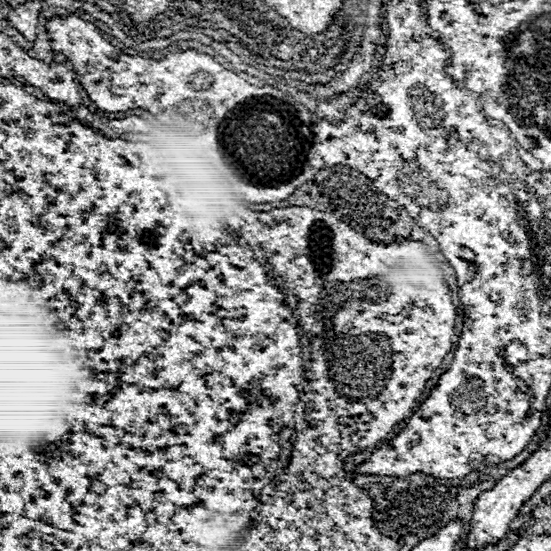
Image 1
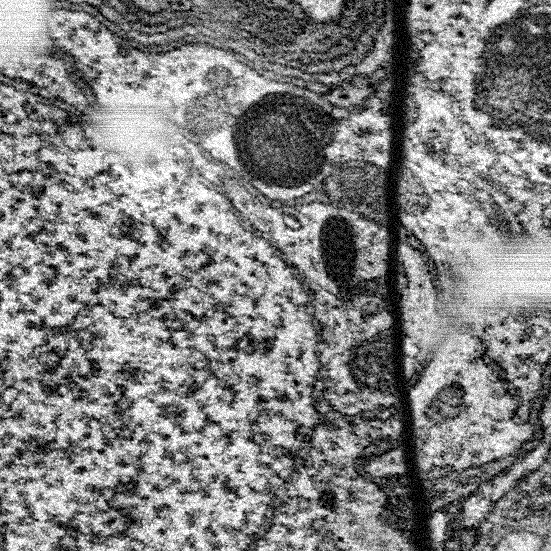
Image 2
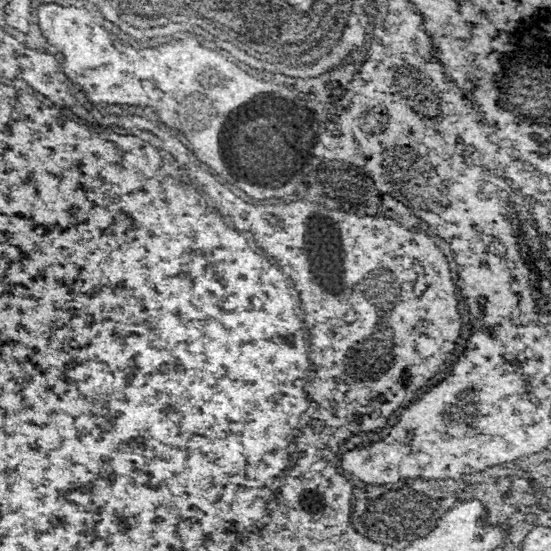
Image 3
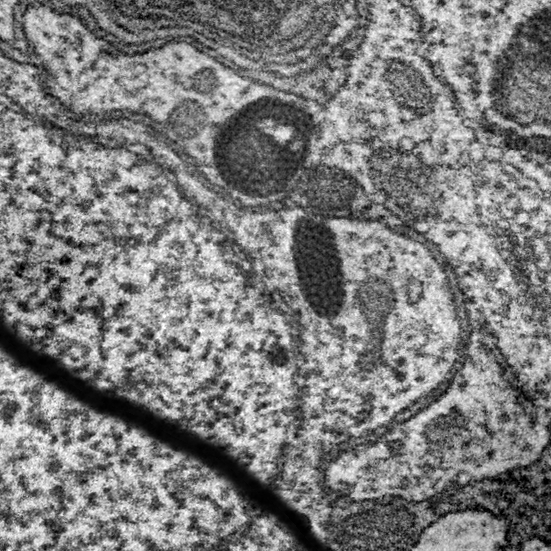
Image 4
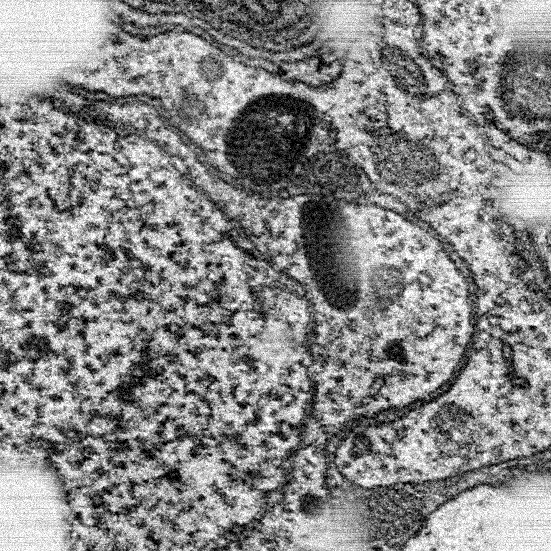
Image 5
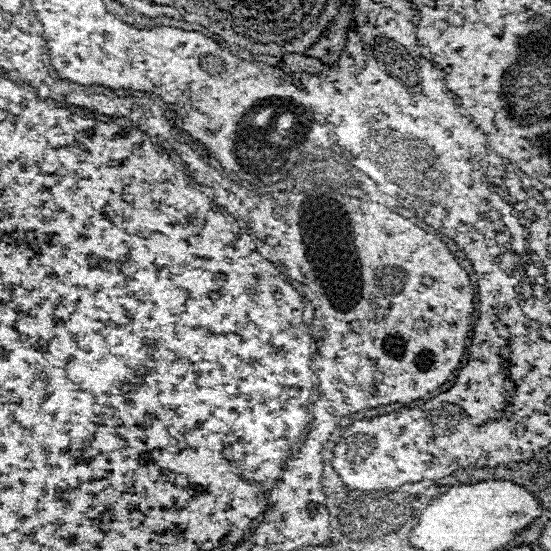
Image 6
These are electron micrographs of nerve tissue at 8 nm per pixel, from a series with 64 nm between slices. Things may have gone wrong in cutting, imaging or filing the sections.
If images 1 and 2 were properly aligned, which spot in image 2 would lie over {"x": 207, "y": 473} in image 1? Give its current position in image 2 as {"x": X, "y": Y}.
{"x": 218, "y": 472}

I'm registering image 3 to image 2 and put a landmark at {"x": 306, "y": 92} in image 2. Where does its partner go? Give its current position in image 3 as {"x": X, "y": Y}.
{"x": 288, "y": 93}

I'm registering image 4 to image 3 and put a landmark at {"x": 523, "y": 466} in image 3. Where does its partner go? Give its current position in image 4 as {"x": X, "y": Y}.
{"x": 512, "y": 480}

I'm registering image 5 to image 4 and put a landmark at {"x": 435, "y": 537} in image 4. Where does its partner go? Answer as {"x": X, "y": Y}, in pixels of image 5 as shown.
{"x": 449, "y": 520}

